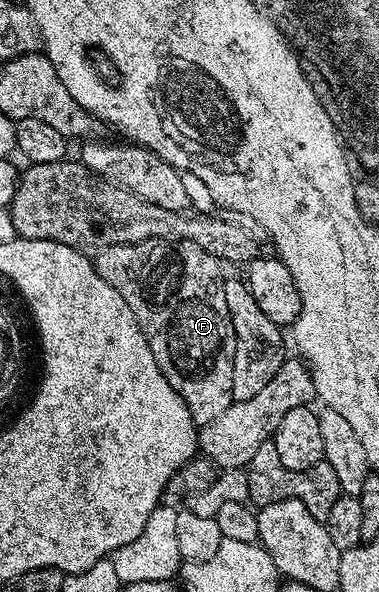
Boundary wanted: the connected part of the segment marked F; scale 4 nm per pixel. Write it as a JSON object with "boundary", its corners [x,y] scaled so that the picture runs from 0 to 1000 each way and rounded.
{"boundary":[[[417,404],[385,410],[301,414],[298,417],[282,417],[274,424],[251,426],[248,449],[253,459],[269,468],[269,475],[288,478],[327,503],[332,515],[343,515],[343,522],[369,551],[369,561],[385,569],[385,576],[406,596],[406,610],[417,610],[417,623],[438,637],[438,644],[449,644],[459,664],[470,664],[470,671],[480,671],[480,677],[491,684],[491,691],[501,698],[507,709],[522,718],[536,718],[565,711],[565,704],[586,704],[586,698],[596,698],[596,691],[615,681],[612,659],[617,657],[617,590],[623,588],[623,564],[612,554],[612,530],[602,525],[607,500],[591,493],[591,478],[580,473],[580,451],[570,446],[567,434],[554,426],[536,424],[525,417],[528,414],[517,407],[446,407],[438,404]]]}

